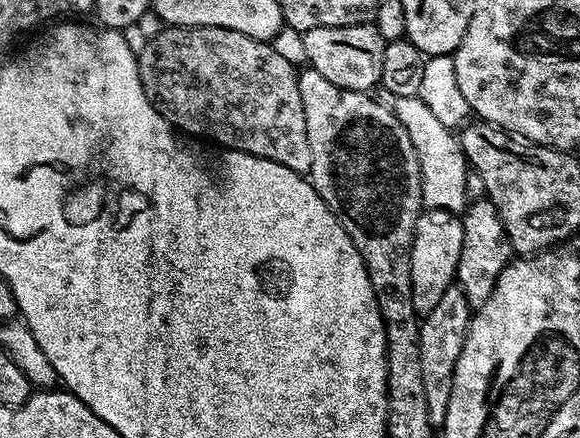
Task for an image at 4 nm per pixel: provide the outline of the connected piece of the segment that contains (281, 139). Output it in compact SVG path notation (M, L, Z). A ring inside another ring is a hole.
M220 26L171 27L141 44L138 72L148 101L171 127L196 139L210 139L227 150L247 152L276 161L297 175L309 176L312 145L308 141L307 117L300 95L299 72L291 61L276 53L269 42Z

